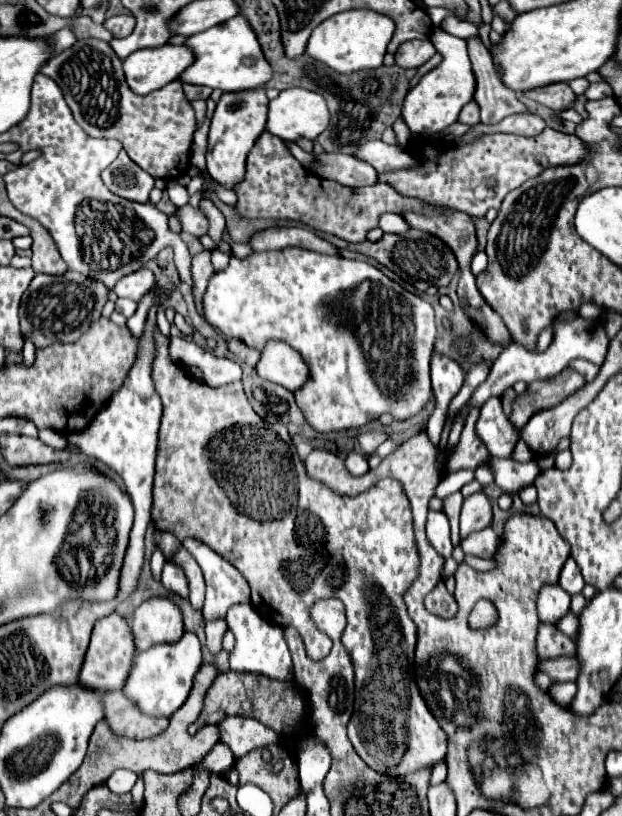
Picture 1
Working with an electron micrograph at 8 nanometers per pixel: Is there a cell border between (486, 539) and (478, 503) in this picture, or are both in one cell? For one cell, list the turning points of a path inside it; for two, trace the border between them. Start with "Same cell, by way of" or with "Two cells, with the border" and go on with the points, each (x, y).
Two cells, with the border (461, 540), (465, 539), (468, 535), (471, 535), (472, 533), (481, 531), (482, 529), (485, 529), (486, 527), (490, 526)

